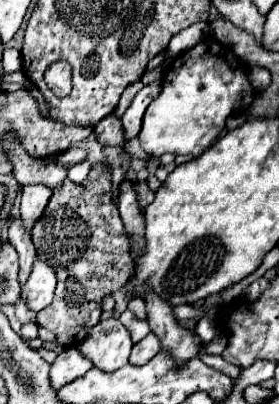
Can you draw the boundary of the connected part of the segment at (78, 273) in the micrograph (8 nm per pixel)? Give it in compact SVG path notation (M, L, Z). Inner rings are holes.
M96 163L86 183L76 185L66 179L66 183L54 191L46 211L32 229L38 259L56 269L58 277L58 295L42 309L42 327L56 335L56 345L60 347L76 345L82 331L86 331L86 327L92 329L100 321L102 299L120 291L134 275L134 263L128 255L130 243L110 195L110 171L106 165Z

